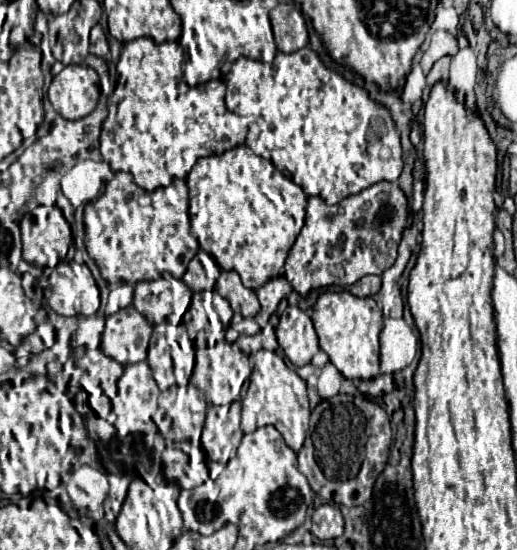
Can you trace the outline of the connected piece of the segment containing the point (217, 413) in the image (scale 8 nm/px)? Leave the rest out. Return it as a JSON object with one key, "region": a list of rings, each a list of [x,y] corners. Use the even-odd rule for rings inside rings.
{"region":[[[241,403],[231,406],[209,406],[207,420],[203,426],[201,444],[209,460],[227,462],[237,450],[243,432],[240,428]]]}

